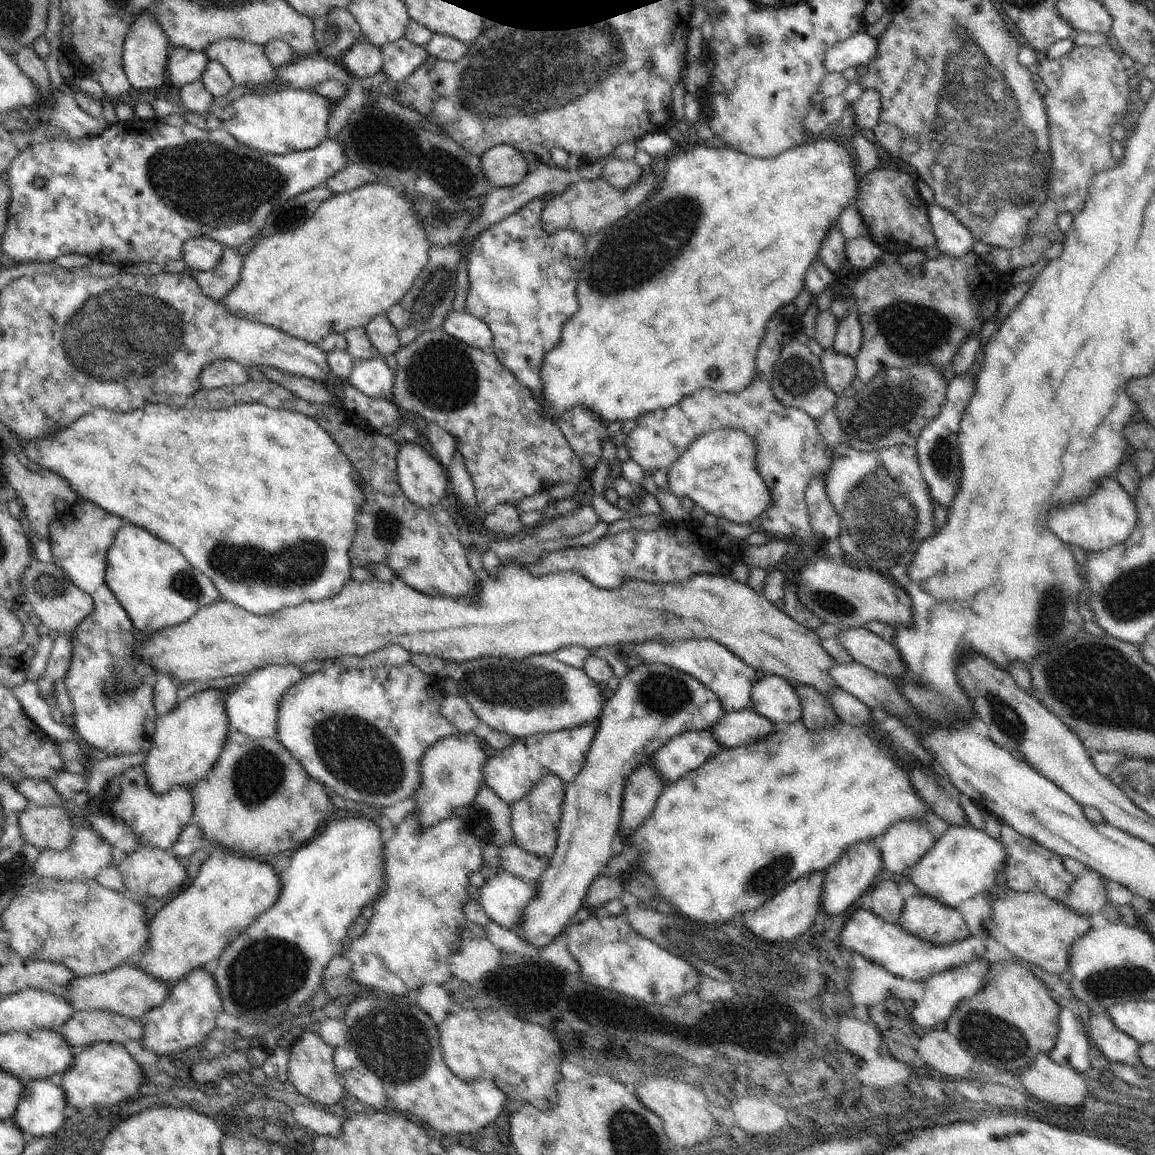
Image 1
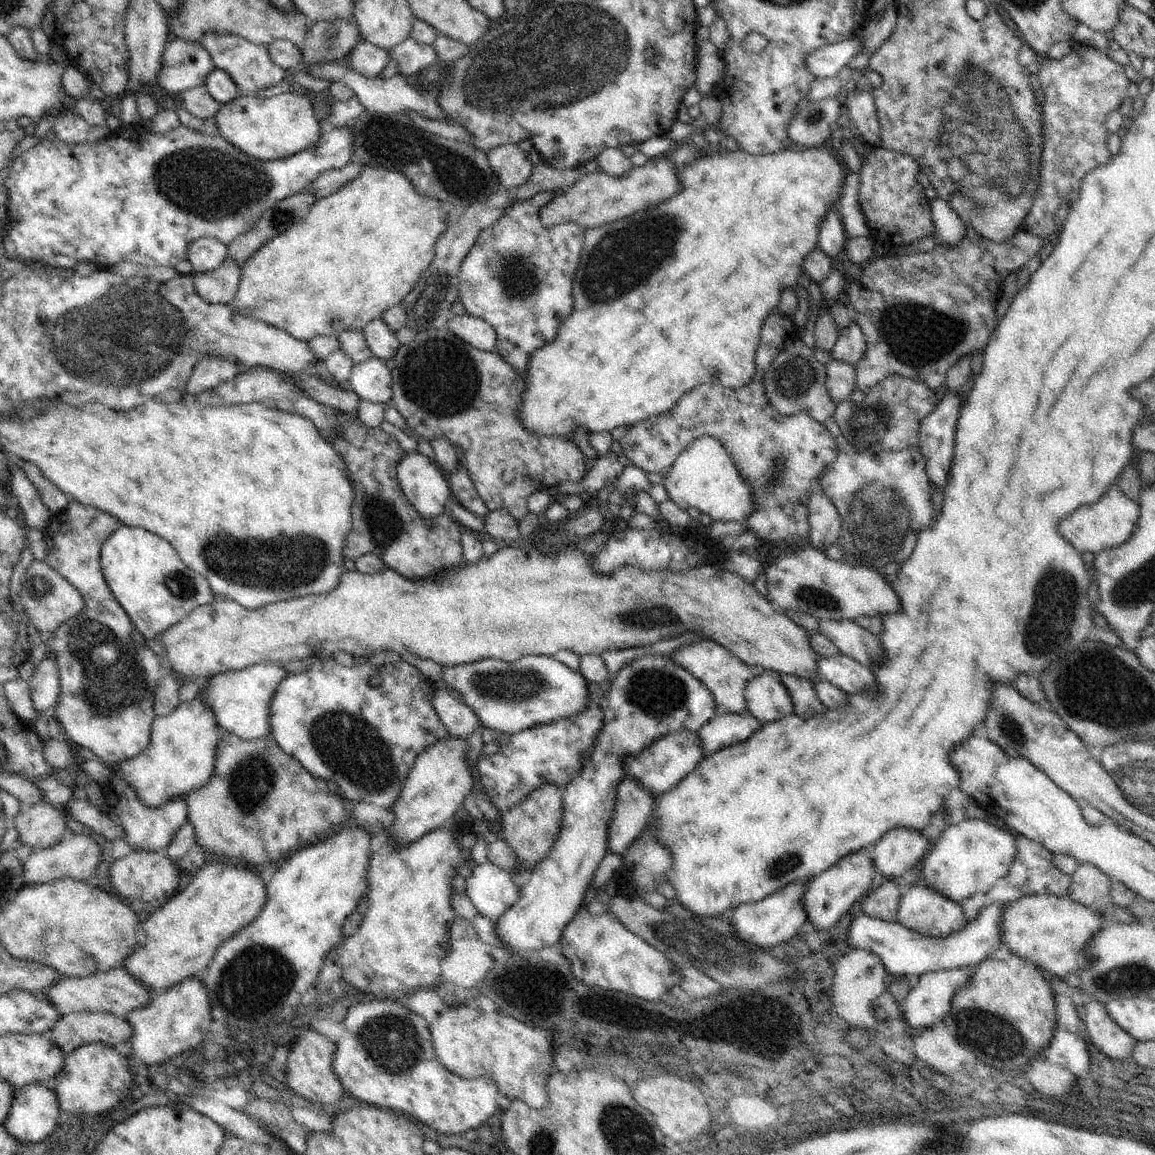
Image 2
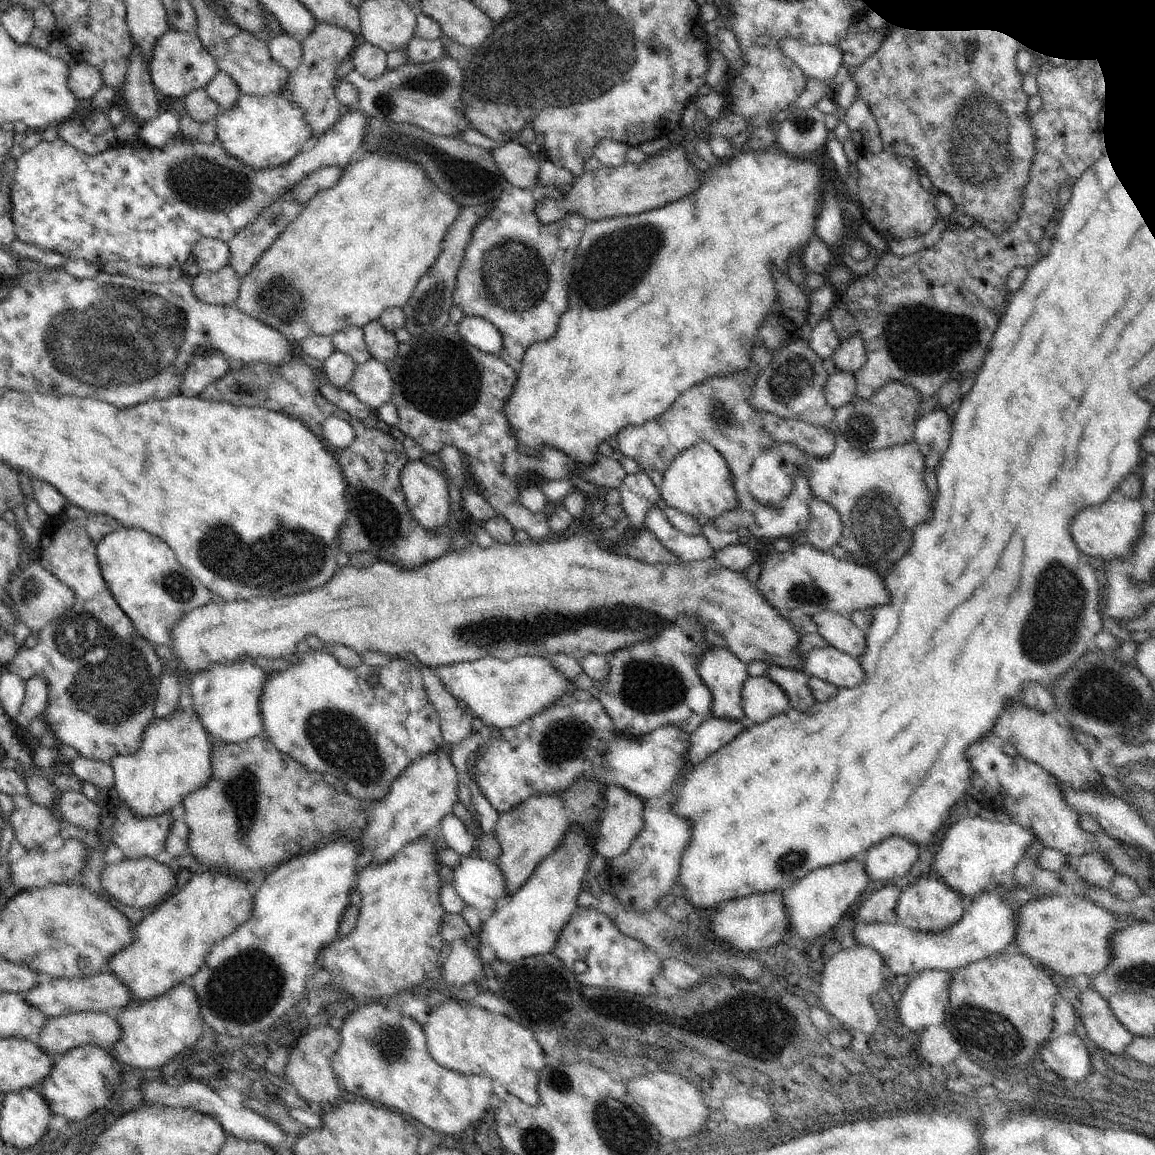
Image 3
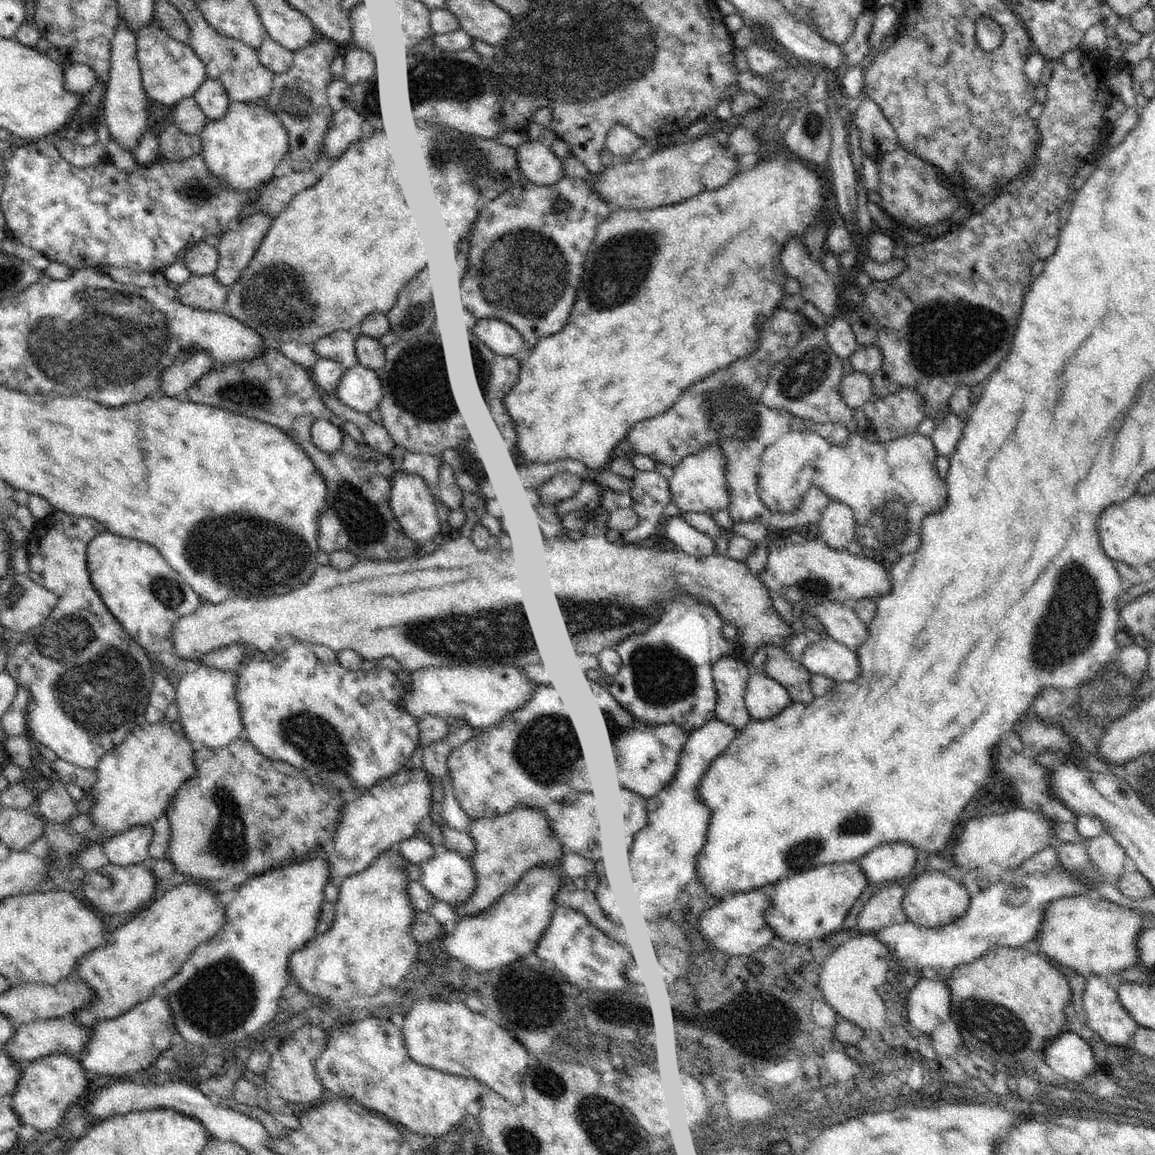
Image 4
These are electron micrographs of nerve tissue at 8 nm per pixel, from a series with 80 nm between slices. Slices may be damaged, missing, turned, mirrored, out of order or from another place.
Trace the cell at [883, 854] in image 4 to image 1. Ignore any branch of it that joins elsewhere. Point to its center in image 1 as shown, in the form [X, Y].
[903, 846]

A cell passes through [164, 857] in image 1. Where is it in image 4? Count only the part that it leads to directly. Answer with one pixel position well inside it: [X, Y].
[115, 890]

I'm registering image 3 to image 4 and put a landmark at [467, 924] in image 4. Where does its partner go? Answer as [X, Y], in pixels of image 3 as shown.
[481, 920]

